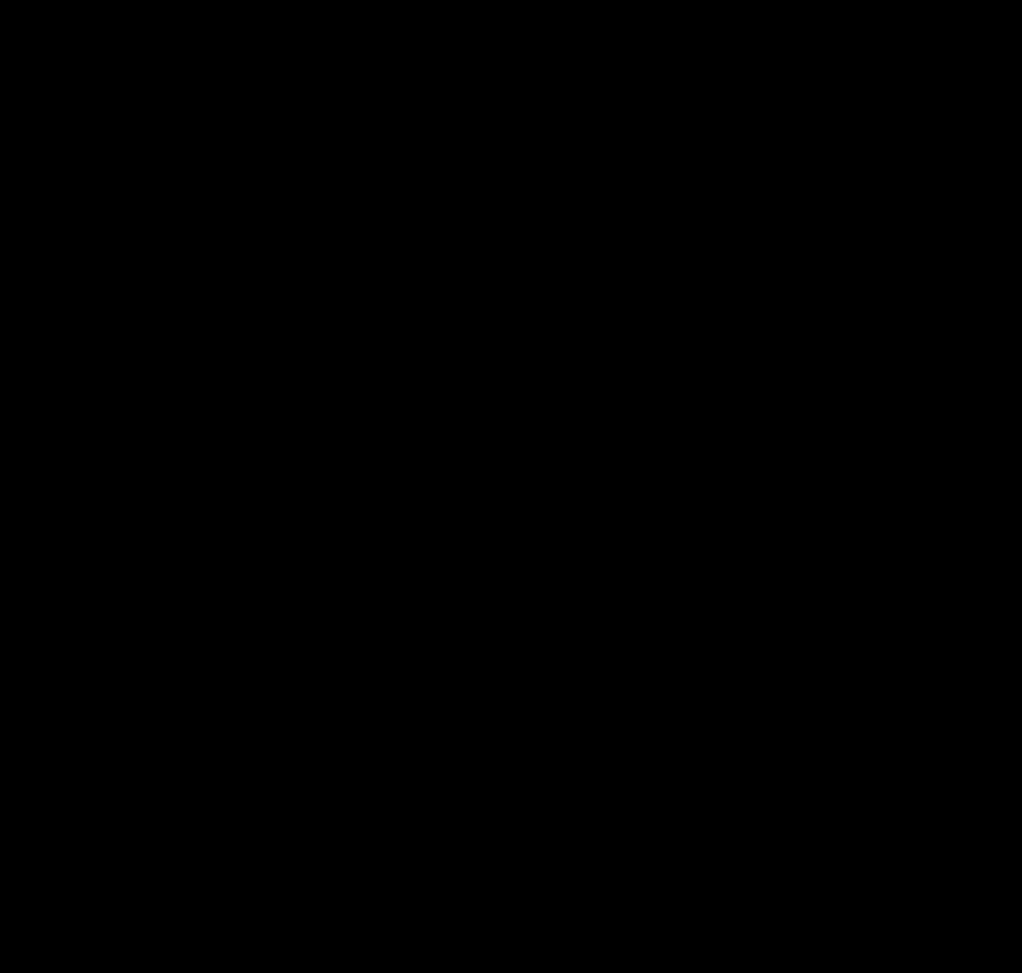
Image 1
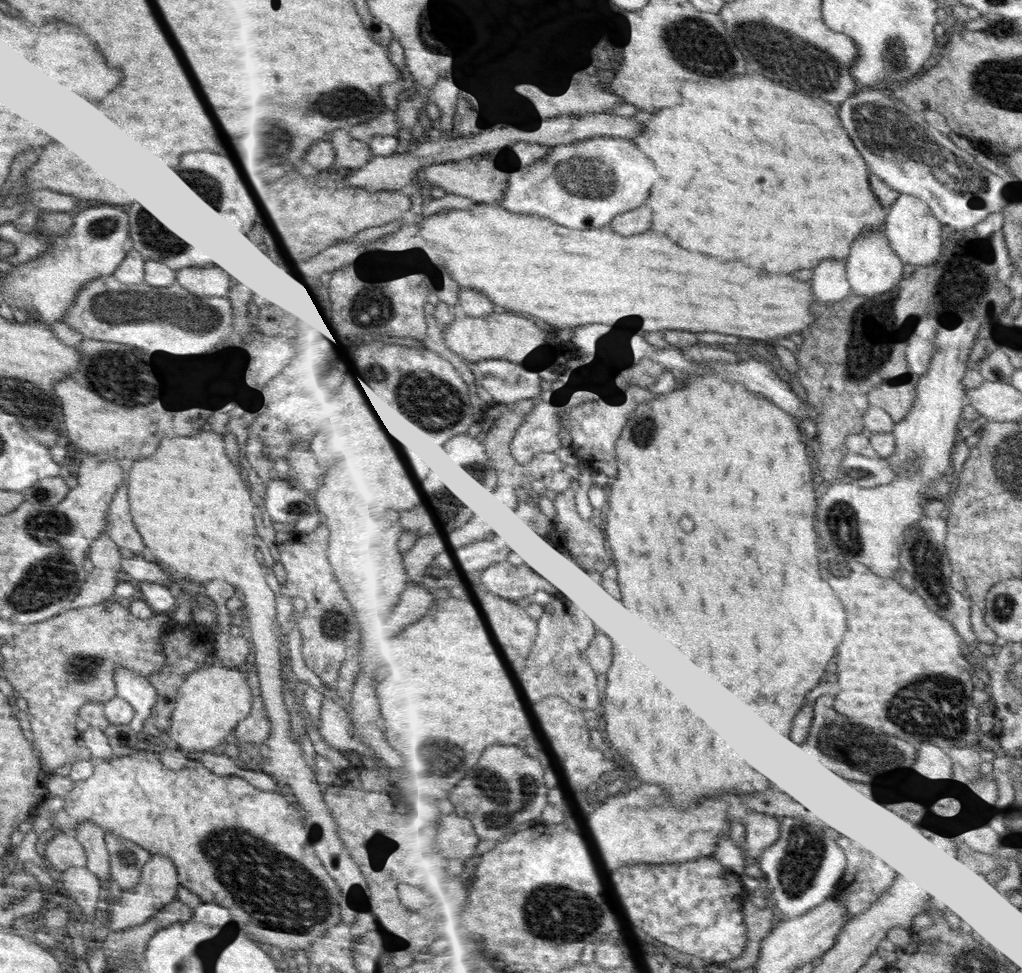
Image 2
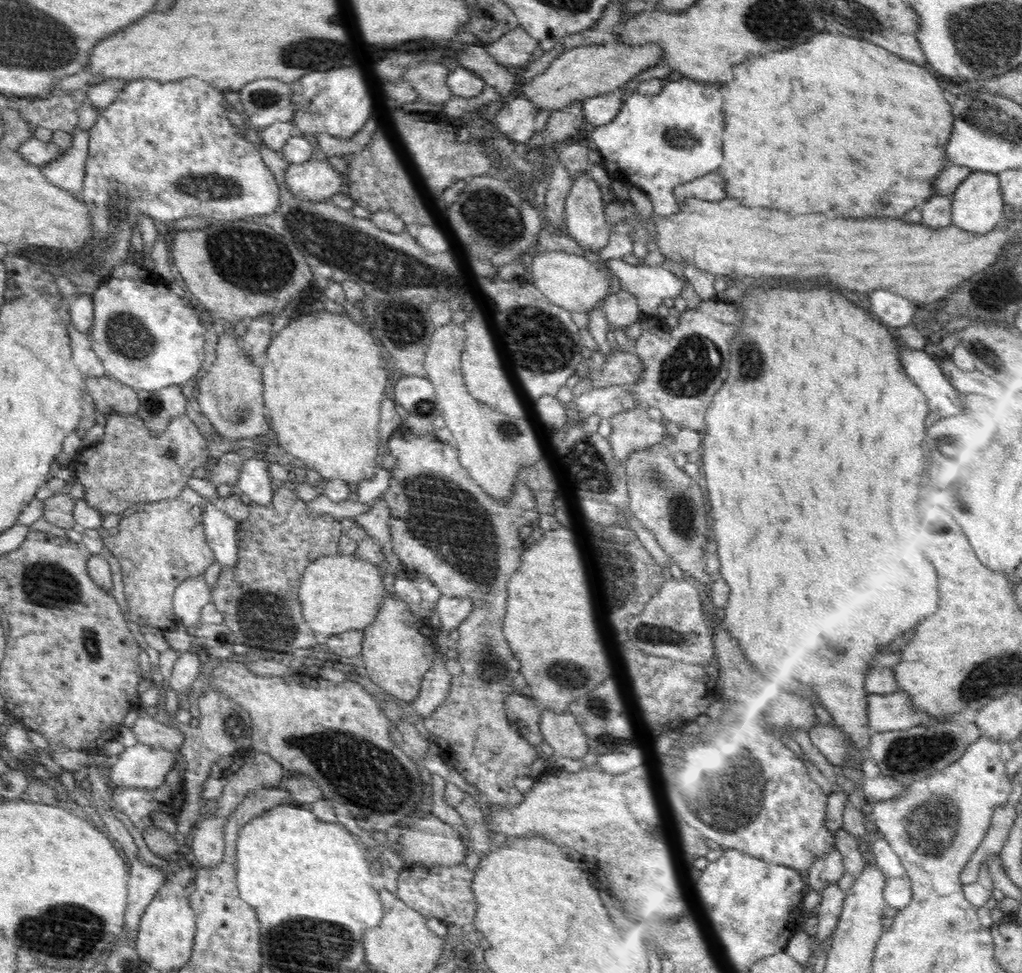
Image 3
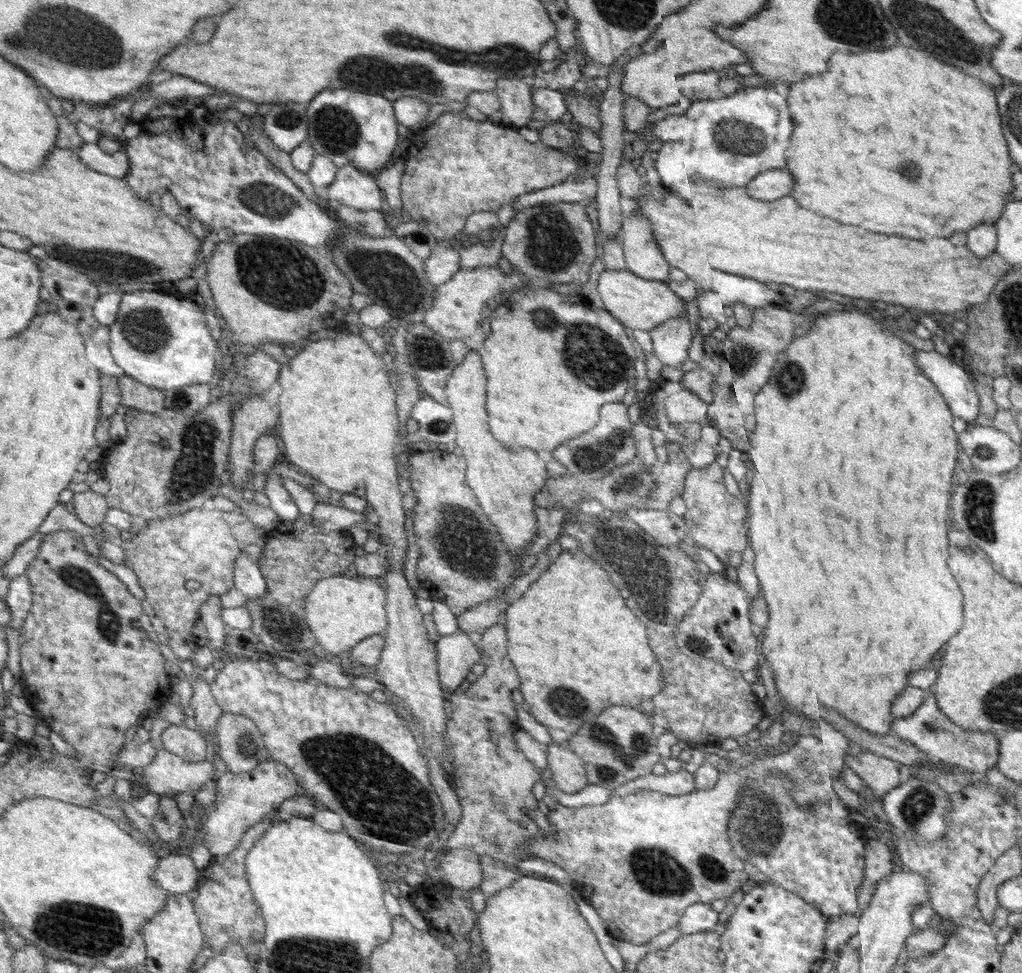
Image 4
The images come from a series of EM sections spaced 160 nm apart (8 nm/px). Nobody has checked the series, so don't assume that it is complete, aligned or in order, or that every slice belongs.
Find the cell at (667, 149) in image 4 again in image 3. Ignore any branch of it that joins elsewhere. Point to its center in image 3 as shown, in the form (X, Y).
(659, 142)

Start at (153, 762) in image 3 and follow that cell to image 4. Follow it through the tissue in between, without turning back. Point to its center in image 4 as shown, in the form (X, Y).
(167, 774)

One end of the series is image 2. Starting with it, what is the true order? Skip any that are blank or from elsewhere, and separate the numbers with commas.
2, 4, 3

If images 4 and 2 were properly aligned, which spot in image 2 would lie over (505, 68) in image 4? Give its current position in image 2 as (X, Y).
(327, 111)

